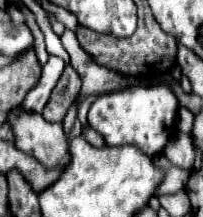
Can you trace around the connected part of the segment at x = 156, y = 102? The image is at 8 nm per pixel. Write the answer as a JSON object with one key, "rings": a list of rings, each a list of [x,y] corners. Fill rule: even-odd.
{"rings":[[[165,85],[131,87],[129,91],[117,91],[113,95],[97,97],[97,101],[89,109],[87,121],[89,127],[103,137],[105,145],[119,147],[119,145],[137,143],[141,145],[141,151],[145,151],[145,155],[155,157],[161,155],[165,143],[175,131],[177,109],[179,109],[177,97]]]}

